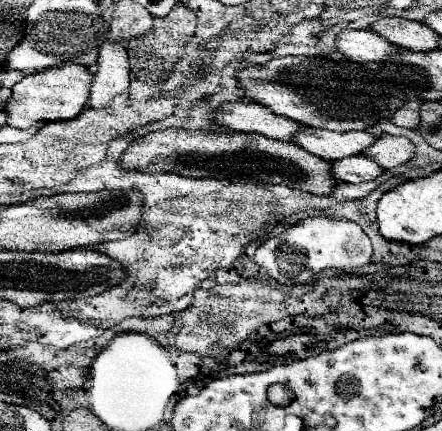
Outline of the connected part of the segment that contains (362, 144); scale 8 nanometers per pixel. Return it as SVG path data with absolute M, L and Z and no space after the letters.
M303 128L301 134L297 134L295 144L305 148L307 152L321 156L325 160L343 160L349 156L363 154L369 146L375 144L375 136L369 132L329 132L319 128Z

